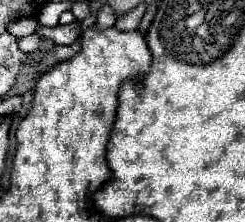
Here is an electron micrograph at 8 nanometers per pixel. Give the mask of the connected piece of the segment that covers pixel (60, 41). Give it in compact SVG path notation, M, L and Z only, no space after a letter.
M56 25L56 27L38 27L38 31L46 37L50 37L56 45L72 45L78 39L78 25Z

